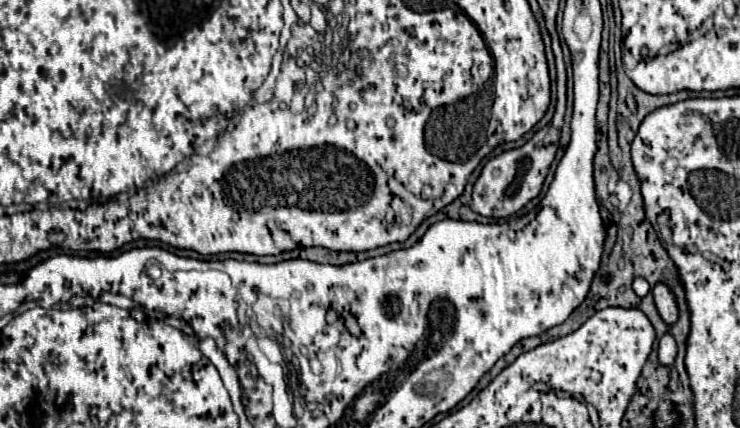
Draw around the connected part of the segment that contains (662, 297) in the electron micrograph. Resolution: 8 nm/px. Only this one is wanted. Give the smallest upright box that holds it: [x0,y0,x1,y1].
[651,282,679,326]

